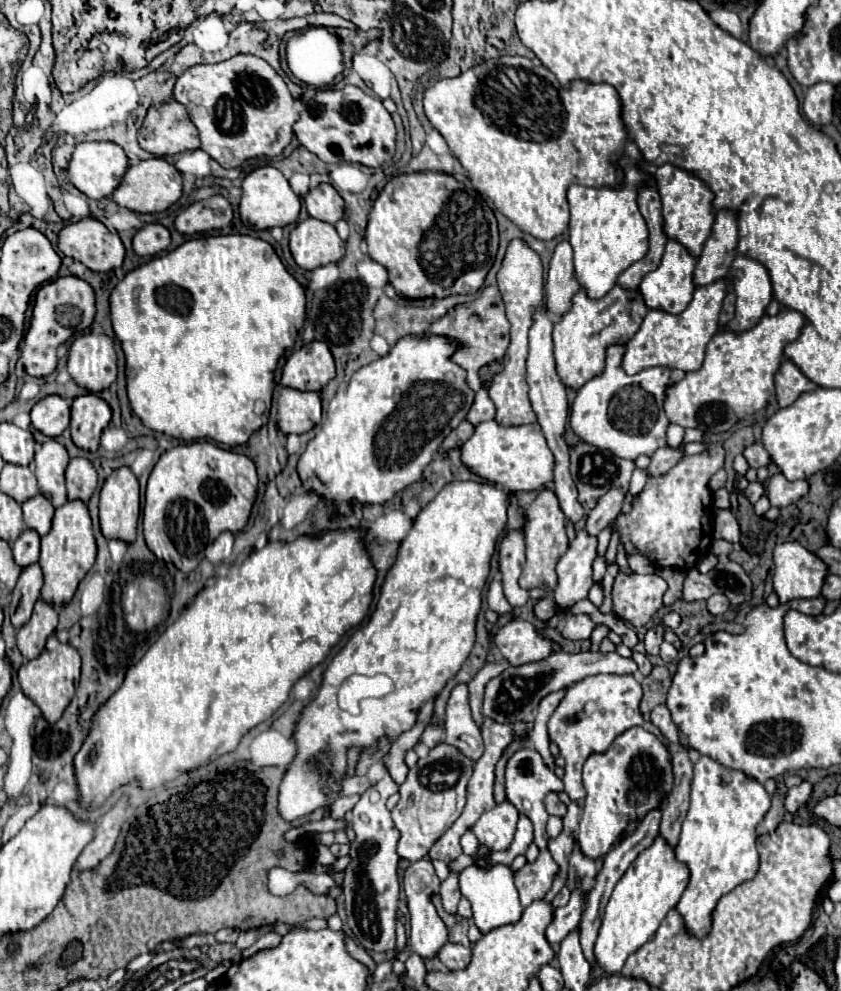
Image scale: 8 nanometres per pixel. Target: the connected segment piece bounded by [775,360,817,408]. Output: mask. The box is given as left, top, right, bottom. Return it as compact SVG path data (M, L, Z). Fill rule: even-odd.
M783 360L781 368L775 374L775 386L781 408L793 404L803 392L817 388L817 384L813 384L791 360Z

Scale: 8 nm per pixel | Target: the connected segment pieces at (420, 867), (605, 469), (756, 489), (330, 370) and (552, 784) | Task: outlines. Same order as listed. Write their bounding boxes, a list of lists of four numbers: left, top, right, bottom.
[[403,858,447,960],[571,442,635,512],[743,482,765,504],[281,342,335,392],[505,748,564,850]]

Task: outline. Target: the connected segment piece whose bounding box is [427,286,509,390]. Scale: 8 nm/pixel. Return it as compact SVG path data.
M485 286L481 296L473 302L457 304L455 308L451 308L445 316L431 324L427 334L441 334L461 342L461 348L455 352L453 360L467 370L467 382L473 390L487 388L485 382L489 382L489 378L481 380L481 368L491 362L499 362L509 346L509 322L497 286Z

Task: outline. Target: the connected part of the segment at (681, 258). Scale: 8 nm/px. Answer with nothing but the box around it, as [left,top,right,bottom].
[639,240,697,314]

